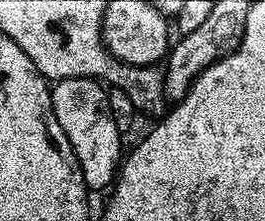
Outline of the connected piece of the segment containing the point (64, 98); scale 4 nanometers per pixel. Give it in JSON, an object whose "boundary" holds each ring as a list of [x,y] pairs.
{"boundary":[[[73,77],[56,81],[50,90],[50,98],[56,123],[64,127],[64,135],[68,135],[72,151],[76,151],[76,159],[80,163],[80,171],[84,175],[87,190],[109,190],[124,160],[124,148],[122,149],[124,134],[116,127],[116,119],[112,119],[110,99],[103,82],[92,77]]]}

